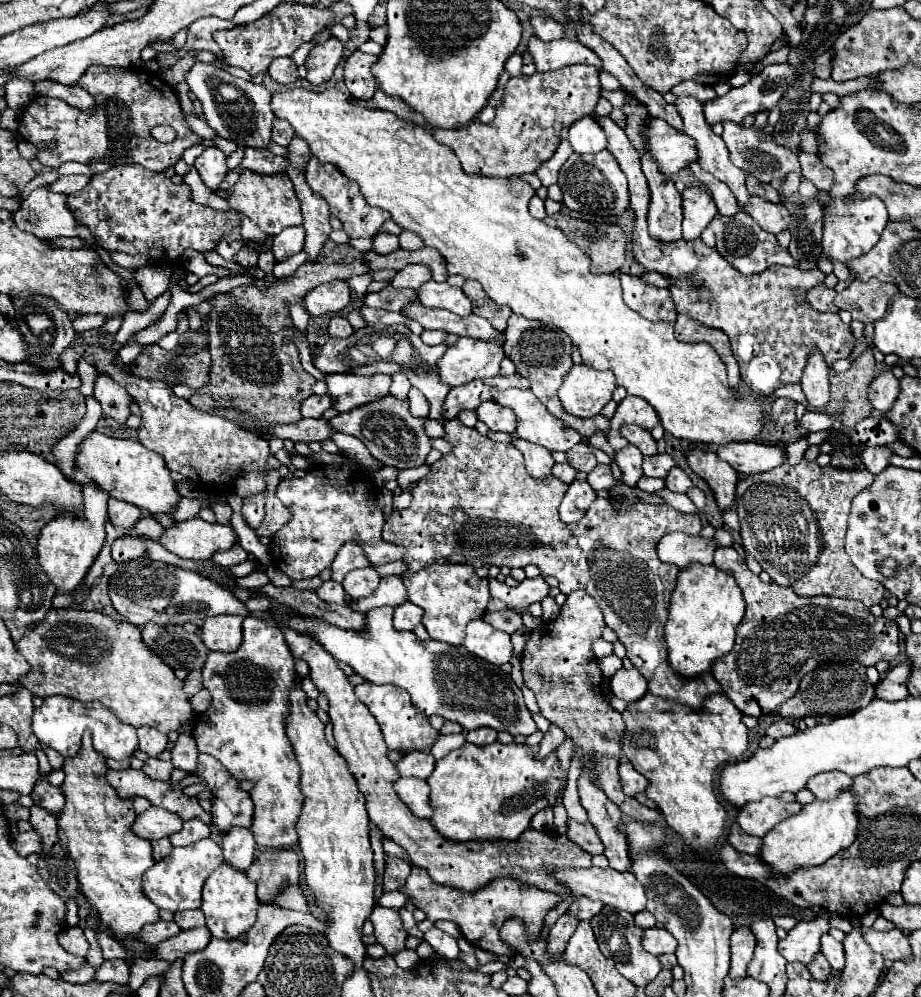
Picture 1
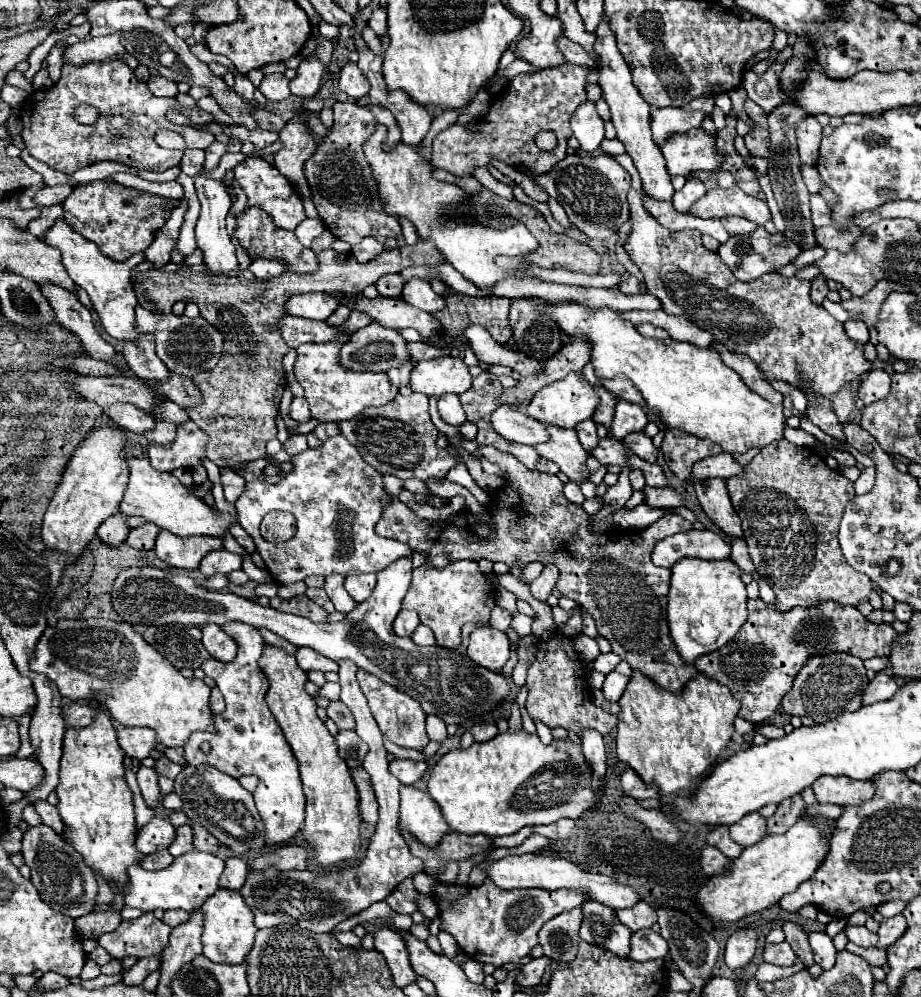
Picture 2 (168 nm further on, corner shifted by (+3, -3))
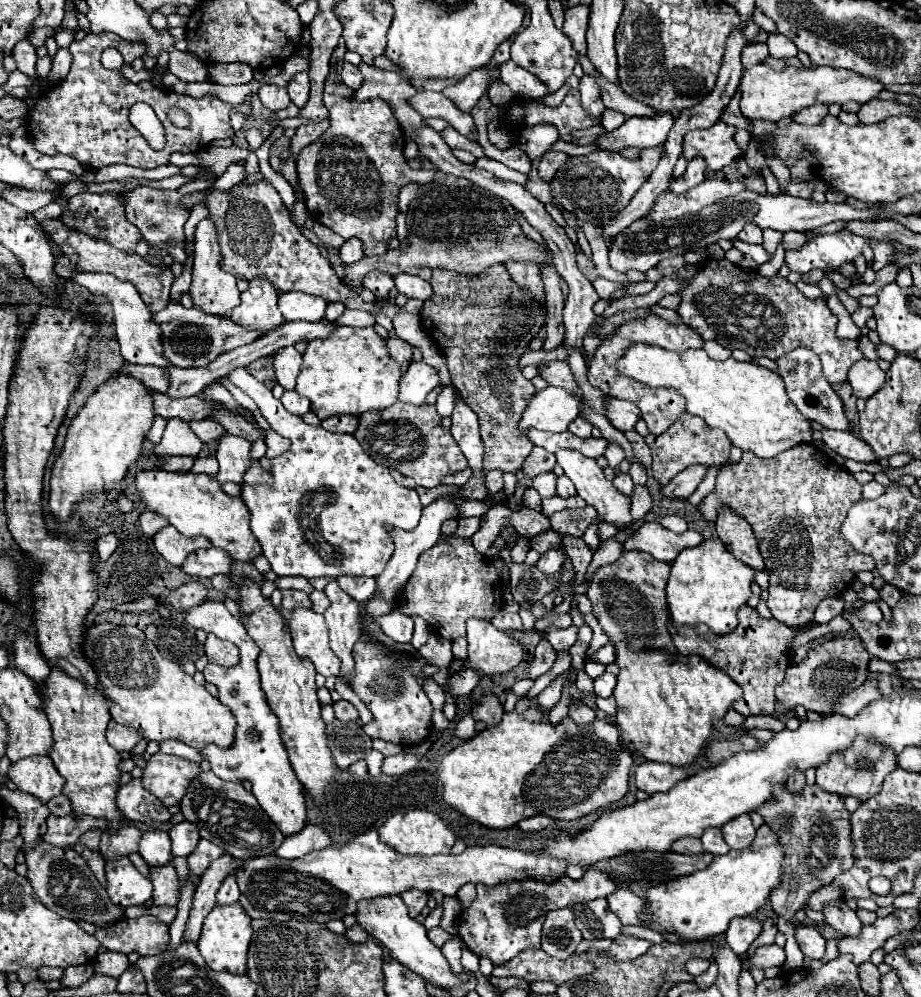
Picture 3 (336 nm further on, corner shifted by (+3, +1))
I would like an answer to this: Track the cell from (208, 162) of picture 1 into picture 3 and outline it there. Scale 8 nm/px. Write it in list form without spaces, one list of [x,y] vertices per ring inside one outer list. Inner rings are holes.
[[[204,219],[196,227],[196,239],[194,239],[194,271],[192,271],[192,287],[190,287],[190,297],[194,301],[196,309],[202,309],[210,315],[222,315],[228,317],[230,311],[238,305],[240,301],[240,291],[236,287],[236,277],[226,273],[220,267],[222,253],[220,245],[216,241],[216,227],[210,219]]]

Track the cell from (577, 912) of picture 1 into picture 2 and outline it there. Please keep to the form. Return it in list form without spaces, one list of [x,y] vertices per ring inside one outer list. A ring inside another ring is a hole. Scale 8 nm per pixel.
[[[580,907],[560,913],[558,917],[546,921],[538,933],[544,955],[548,955],[554,961],[572,961],[576,957],[576,949],[580,941],[578,937],[580,923],[582,923]]]

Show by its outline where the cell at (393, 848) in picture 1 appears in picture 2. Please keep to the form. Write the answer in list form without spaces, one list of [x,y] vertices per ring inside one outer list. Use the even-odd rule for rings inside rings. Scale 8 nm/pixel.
[[[418,873],[413,878],[413,884],[419,893],[432,895],[433,884],[436,885],[437,879],[430,877],[426,873]]]

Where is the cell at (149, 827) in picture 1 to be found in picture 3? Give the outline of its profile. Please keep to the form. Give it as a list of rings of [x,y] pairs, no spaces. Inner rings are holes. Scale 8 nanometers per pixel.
[[[166,831],[144,833],[144,835],[142,835],[142,841],[140,841],[138,853],[144,857],[144,861],[146,861],[150,867],[166,865],[166,861],[172,859],[168,833],[166,833]]]

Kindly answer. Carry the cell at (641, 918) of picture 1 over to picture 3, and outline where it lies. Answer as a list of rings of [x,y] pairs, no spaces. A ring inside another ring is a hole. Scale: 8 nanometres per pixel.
[[[618,889],[616,893],[608,895],[608,907],[622,921],[622,925],[642,925],[638,915],[646,911],[646,903],[632,891]]]

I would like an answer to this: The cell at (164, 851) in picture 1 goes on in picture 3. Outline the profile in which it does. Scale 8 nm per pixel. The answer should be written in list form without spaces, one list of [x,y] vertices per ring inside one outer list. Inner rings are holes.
[[[168,863],[164,867],[150,869],[152,885],[154,885],[154,903],[156,905],[178,905],[178,875],[174,867]]]

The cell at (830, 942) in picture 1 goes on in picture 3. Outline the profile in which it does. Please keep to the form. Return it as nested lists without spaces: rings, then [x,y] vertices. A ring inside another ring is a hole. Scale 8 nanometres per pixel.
[[[802,925],[796,929],[796,941],[798,941],[798,947],[800,951],[810,957],[810,959],[822,959],[824,957],[824,937],[816,931],[816,927],[808,927],[808,925]]]

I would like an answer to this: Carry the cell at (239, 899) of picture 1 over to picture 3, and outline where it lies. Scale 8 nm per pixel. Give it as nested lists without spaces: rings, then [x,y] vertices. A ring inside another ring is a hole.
[[[238,903],[216,905],[208,913],[208,917],[204,921],[202,935],[198,939],[198,949],[210,969],[228,971],[234,975],[246,975],[246,955],[248,955],[248,945],[250,945],[250,937],[252,937],[250,921],[252,919],[246,915],[242,905],[238,905]]]

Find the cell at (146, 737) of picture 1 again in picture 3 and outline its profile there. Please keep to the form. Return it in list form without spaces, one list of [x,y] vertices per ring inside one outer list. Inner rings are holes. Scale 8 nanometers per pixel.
[[[110,721],[106,729],[106,739],[116,751],[132,751],[134,745],[142,739],[142,735],[130,727],[118,725],[116,721]]]

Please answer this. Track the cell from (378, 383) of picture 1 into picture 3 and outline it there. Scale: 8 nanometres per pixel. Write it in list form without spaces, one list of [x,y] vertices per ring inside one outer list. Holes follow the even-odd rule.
[[[336,327],[328,337],[308,343],[296,391],[312,401],[316,415],[324,421],[332,415],[360,415],[394,405],[400,377],[400,365],[390,361],[386,341],[374,327]]]

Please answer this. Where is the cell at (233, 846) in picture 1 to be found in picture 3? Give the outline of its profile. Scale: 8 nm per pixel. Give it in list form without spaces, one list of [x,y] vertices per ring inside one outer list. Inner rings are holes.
[[[230,875],[224,879],[222,887],[218,889],[218,905],[232,905],[240,897],[238,885],[236,885],[236,875]]]

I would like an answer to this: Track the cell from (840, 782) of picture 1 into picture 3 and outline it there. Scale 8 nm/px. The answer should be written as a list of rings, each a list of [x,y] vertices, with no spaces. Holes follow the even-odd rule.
[[[857,736],[846,753],[836,753],[830,757],[830,761],[826,761],[826,765],[820,765],[816,769],[816,783],[830,793],[838,793],[842,797],[852,795],[860,801],[866,801],[880,793],[882,781],[896,769],[896,765],[896,757],[890,753],[890,749],[882,749],[882,745],[870,745],[870,741]]]

